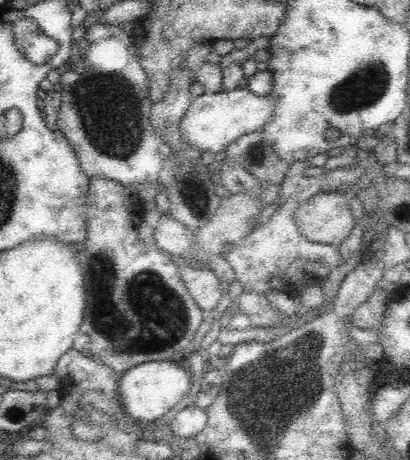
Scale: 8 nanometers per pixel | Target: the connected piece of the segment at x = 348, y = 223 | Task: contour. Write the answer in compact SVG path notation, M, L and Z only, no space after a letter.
M320 191L295 210L301 235L314 243L340 245L356 225L349 199L339 191Z

